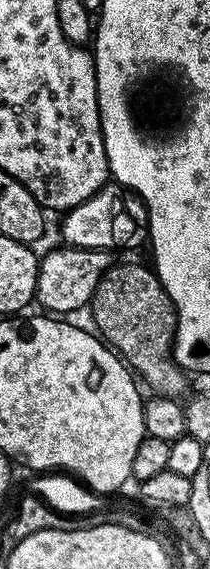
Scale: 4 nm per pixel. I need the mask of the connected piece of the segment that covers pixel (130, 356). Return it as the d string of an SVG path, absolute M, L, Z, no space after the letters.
M117 262L98 281L98 289L92 294L91 311L99 338L115 350L142 383L144 378L143 386L148 386L149 392L164 395L167 399L183 396L189 376L174 358L176 307L151 266Z

